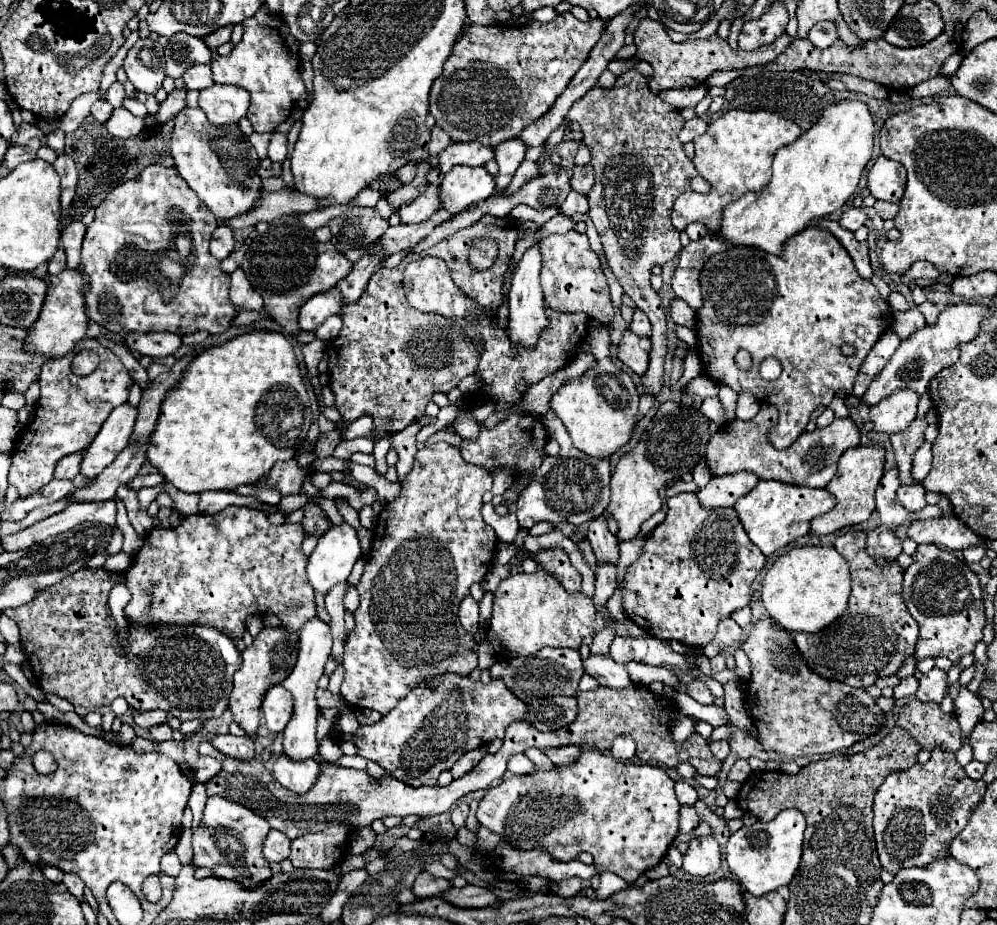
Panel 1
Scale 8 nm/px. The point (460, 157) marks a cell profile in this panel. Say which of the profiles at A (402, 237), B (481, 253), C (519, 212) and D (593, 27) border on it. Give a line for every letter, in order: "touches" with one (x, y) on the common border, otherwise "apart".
A: apart
B: apart
C: apart
D: touches (474, 140)

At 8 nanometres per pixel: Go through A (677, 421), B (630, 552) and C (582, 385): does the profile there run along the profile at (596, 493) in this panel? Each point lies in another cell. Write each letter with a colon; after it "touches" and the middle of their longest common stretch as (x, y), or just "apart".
A: touches (610, 491)
B: apart
C: touches (571, 439)

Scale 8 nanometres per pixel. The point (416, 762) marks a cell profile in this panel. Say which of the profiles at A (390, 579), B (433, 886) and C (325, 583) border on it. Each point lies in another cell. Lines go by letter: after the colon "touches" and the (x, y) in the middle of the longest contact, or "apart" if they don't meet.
A: touches (421, 682)
B: apart
C: apart

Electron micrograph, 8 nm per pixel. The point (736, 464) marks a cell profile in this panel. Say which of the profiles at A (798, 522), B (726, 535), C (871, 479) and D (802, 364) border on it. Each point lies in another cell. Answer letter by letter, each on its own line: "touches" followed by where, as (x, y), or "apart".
A: touches (792, 484)
B: apart
C: touches (838, 462)
D: touches (774, 425)

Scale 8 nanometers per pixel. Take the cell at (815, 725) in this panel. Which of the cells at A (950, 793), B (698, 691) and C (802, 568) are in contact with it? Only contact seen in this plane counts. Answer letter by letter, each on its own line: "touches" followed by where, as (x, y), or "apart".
A: apart
B: apart
C: touches (780, 626)

